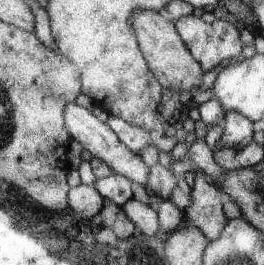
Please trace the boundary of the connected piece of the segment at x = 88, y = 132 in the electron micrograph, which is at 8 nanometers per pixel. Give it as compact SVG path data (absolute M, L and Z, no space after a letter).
M72 102L65 109L66 126L72 134L72 139L82 144L82 147L88 151L94 158L100 158L114 170L114 174L125 177L130 181L136 181L143 186L147 182L150 168L142 160L142 156L128 149L117 137L117 135L106 125L98 120L91 111L78 106Z

